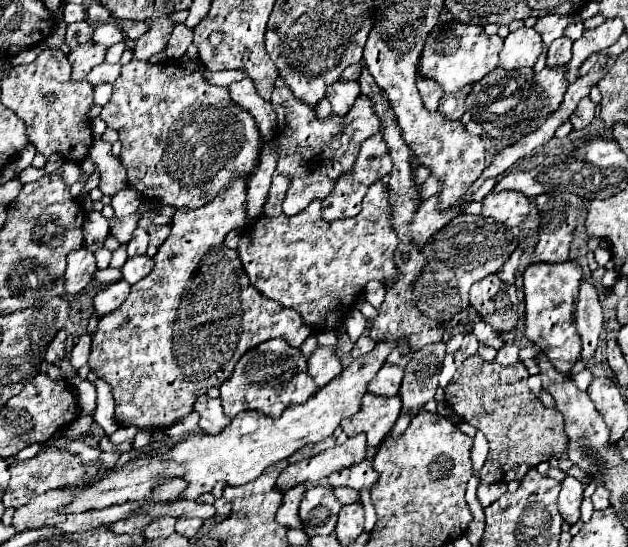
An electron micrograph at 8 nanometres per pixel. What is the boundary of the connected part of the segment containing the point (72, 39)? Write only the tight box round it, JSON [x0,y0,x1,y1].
[67,21,105,81]

